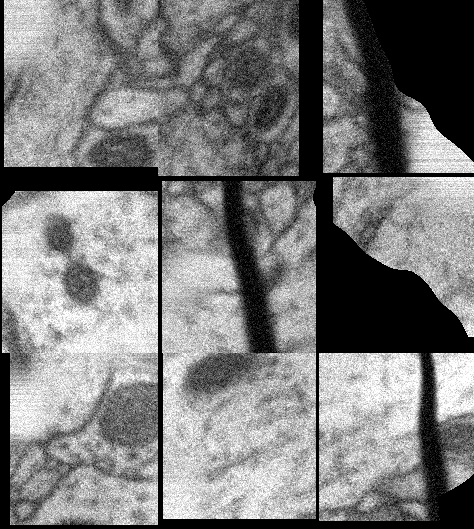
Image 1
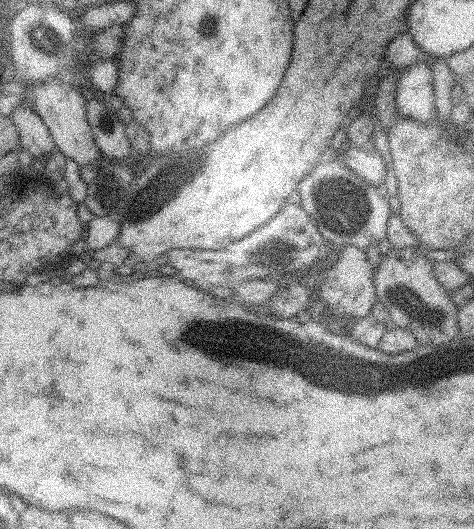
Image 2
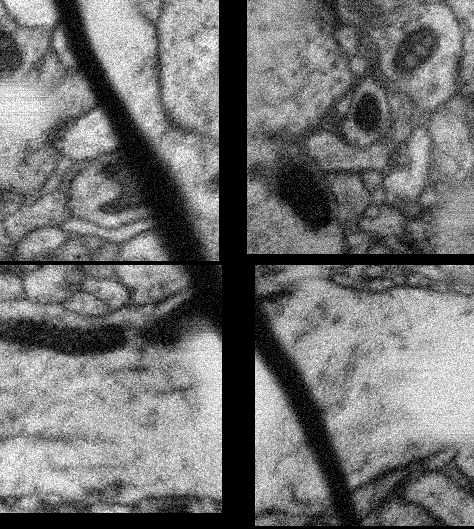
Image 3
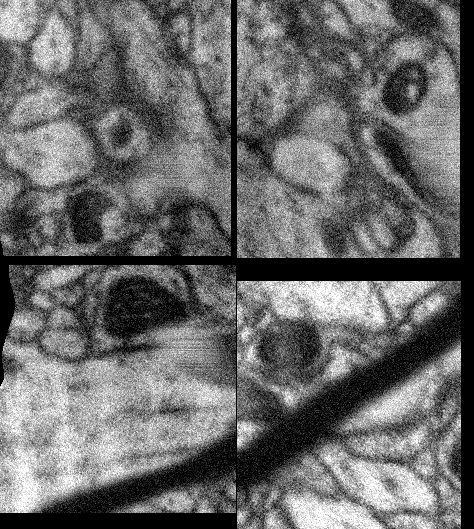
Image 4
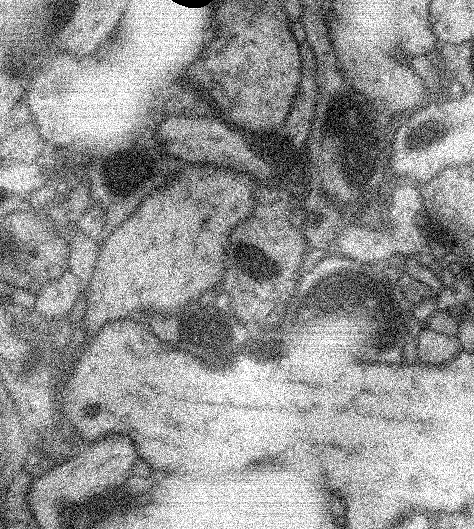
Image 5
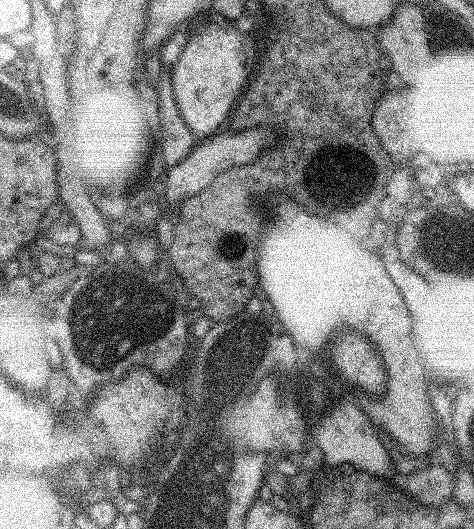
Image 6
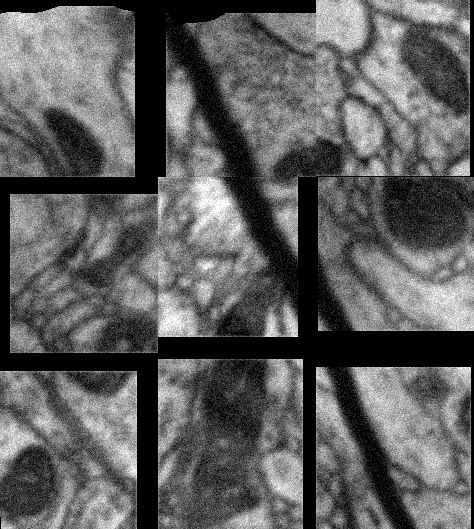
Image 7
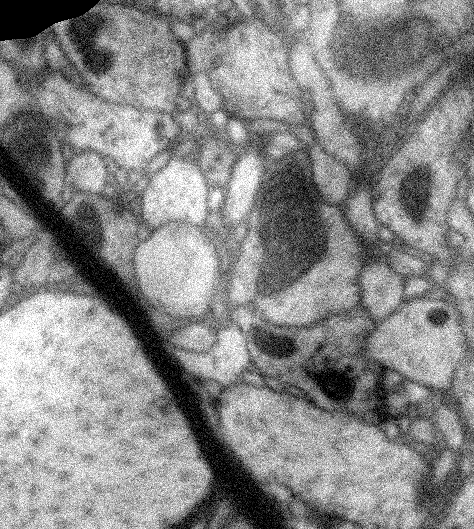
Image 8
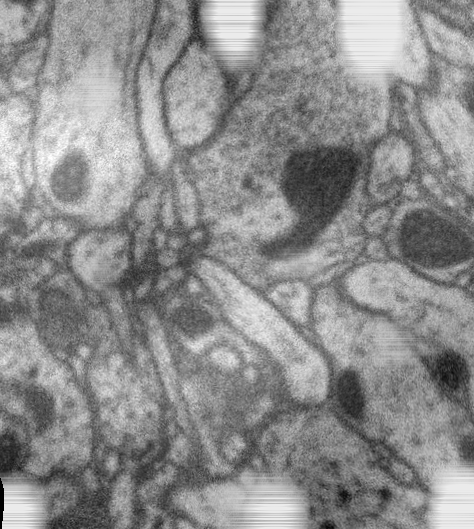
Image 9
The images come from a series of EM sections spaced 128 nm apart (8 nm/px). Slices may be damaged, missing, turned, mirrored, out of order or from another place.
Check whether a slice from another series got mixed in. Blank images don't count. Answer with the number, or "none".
8

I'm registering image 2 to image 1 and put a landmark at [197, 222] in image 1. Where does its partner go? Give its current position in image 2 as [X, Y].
[352, 276]

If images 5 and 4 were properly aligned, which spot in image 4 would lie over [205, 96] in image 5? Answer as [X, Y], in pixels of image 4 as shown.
[264, 100]

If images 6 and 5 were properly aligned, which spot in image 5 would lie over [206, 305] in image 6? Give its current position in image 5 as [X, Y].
[264, 314]

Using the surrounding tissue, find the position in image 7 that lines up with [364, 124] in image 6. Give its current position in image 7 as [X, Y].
[327, 111]

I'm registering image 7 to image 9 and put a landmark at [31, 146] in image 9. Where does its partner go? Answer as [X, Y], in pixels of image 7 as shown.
[33, 151]

